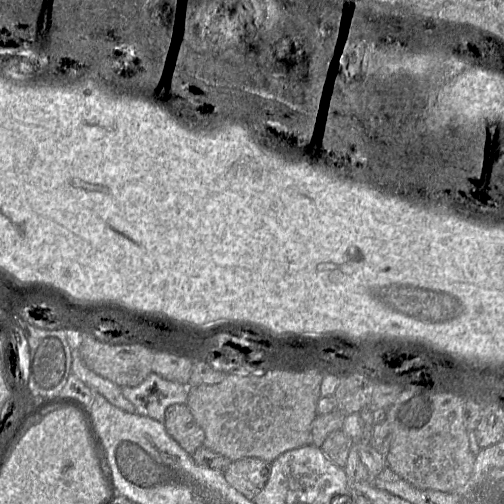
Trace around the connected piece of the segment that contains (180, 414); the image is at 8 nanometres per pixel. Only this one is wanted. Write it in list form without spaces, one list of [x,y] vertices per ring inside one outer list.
[[[173,404],[166,409],[164,427],[189,455],[203,445],[204,431],[197,424],[186,404]]]

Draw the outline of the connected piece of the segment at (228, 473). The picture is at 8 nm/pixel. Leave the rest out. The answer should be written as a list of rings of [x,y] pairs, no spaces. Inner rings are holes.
[[[248,457],[233,461],[223,473],[228,484],[252,501],[264,488],[271,474],[271,463]]]

